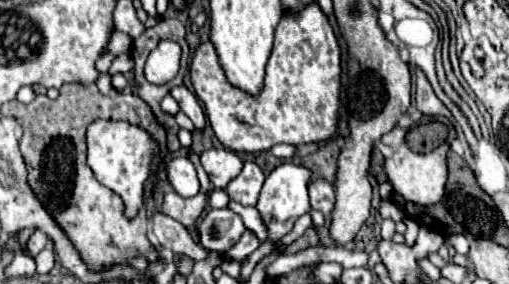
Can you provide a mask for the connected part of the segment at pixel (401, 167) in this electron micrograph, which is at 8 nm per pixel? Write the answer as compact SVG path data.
M394 126L388 134L384 134L380 138L380 142L390 146L394 152L390 158L384 158L384 172L388 176L388 182L392 184L394 192L398 192L400 196L404 196L404 200L414 202L418 206L430 206L430 204L440 202L444 198L444 186L446 186L446 178L448 178L448 166L446 166L448 144L440 144L432 152L418 154L406 146L404 136L406 136L406 128Z

